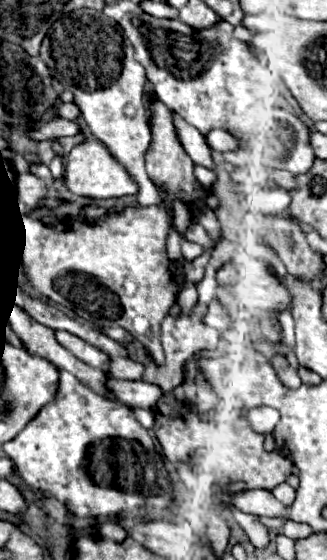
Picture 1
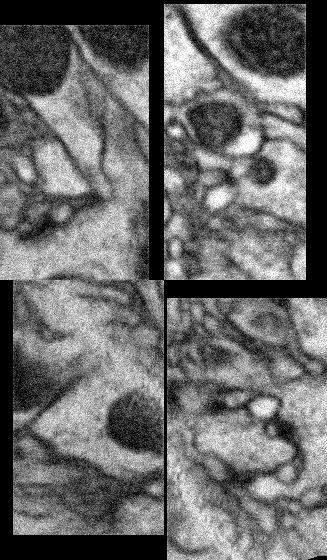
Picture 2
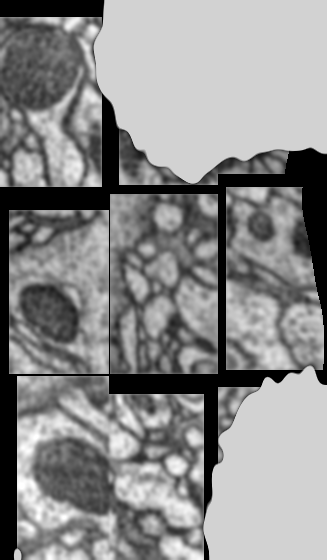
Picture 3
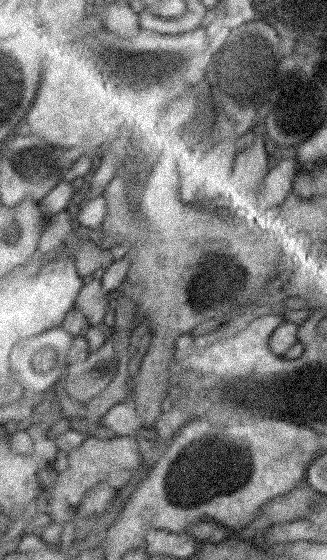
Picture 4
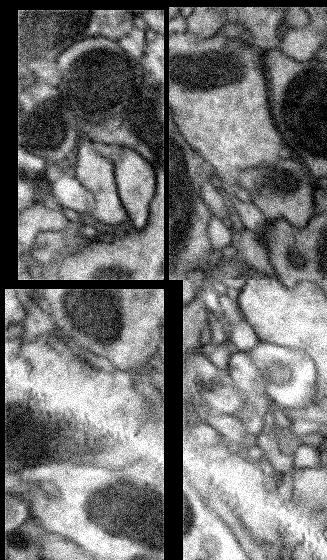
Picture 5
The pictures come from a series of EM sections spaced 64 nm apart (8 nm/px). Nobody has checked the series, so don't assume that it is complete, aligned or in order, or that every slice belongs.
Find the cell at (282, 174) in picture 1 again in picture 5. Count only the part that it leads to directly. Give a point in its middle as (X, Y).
(254, 220)

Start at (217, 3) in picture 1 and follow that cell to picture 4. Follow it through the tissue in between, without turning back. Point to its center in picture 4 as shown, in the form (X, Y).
(91, 25)

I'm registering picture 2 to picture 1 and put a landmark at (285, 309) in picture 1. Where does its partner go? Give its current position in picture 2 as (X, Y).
(279, 305)

